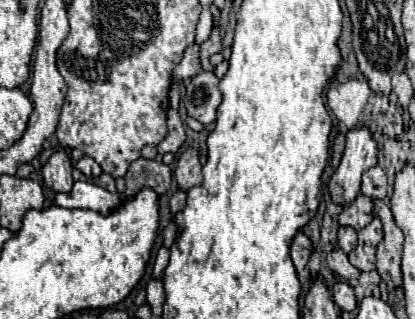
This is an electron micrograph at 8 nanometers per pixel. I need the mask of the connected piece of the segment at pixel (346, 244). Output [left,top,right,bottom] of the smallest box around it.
[339,226,357,252]

